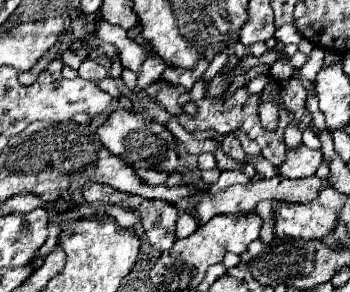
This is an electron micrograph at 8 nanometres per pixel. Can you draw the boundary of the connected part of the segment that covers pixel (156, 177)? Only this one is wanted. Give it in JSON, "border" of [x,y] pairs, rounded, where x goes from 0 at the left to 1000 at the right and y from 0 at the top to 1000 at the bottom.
{"border":[[[420,575],[420,582],[391,582],[391,596],[409,610],[409,623],[420,623],[426,637],[449,637],[449,630],[471,630],[483,596],[471,589],[454,589],[454,582],[437,582],[437,575]]]}

